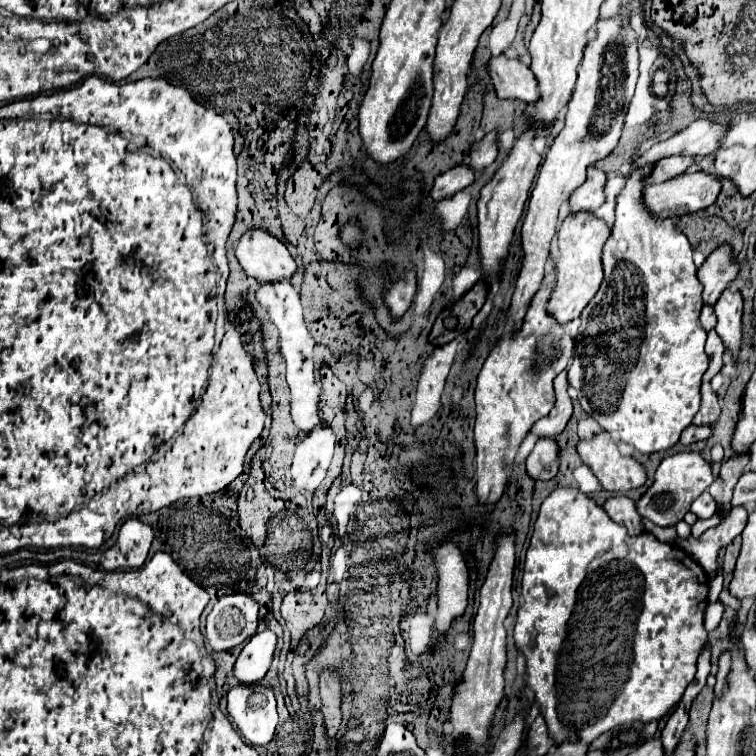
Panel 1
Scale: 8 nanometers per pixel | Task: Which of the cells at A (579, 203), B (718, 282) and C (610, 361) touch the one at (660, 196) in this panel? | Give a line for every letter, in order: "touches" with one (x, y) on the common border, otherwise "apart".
A: apart
B: apart
C: touches (652, 210)

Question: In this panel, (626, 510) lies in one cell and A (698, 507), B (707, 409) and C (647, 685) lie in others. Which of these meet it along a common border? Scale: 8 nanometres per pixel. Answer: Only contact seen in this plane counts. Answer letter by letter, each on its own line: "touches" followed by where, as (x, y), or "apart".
A: apart
B: apart
C: touches (621, 525)

